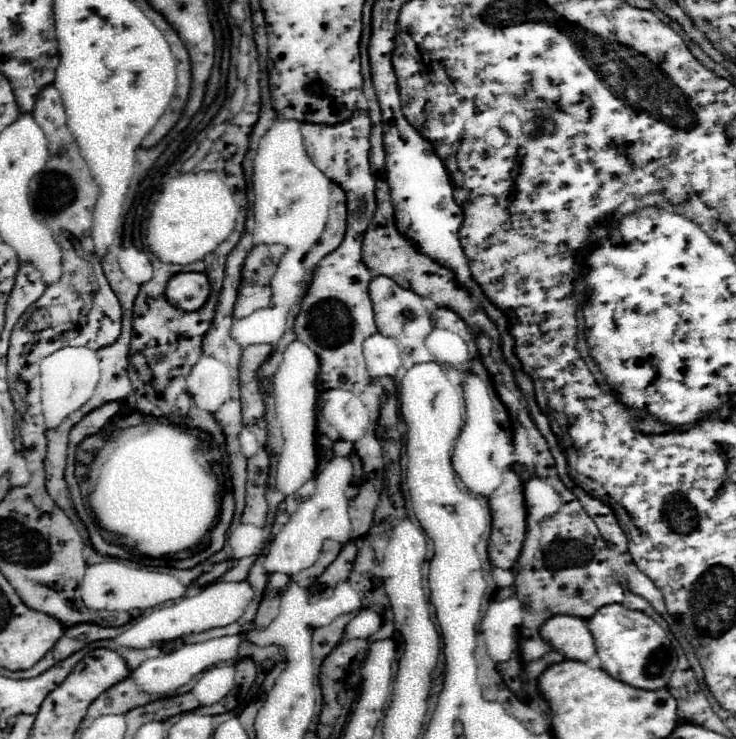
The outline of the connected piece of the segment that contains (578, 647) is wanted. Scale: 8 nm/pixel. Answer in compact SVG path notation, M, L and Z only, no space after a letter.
M570 615L552 617L542 625L540 635L546 643L552 643L552 647L566 659L588 661L596 655L594 637L586 619Z

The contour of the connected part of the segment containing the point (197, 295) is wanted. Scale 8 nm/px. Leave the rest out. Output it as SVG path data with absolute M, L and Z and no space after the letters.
M176 273L166 285L166 299L182 311L200 309L210 293L204 273Z

